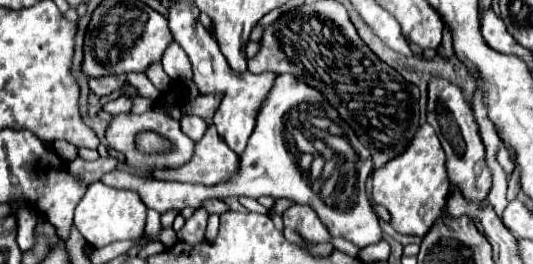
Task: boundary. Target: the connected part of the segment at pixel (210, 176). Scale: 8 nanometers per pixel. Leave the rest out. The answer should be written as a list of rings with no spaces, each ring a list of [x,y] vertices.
[[[210,126],[202,136],[202,140],[196,142],[194,156],[188,164],[176,170],[156,170],[154,178],[216,186],[220,182],[228,182],[230,176],[238,172],[238,162],[240,162],[240,156],[234,154],[220,140],[214,126]]]

